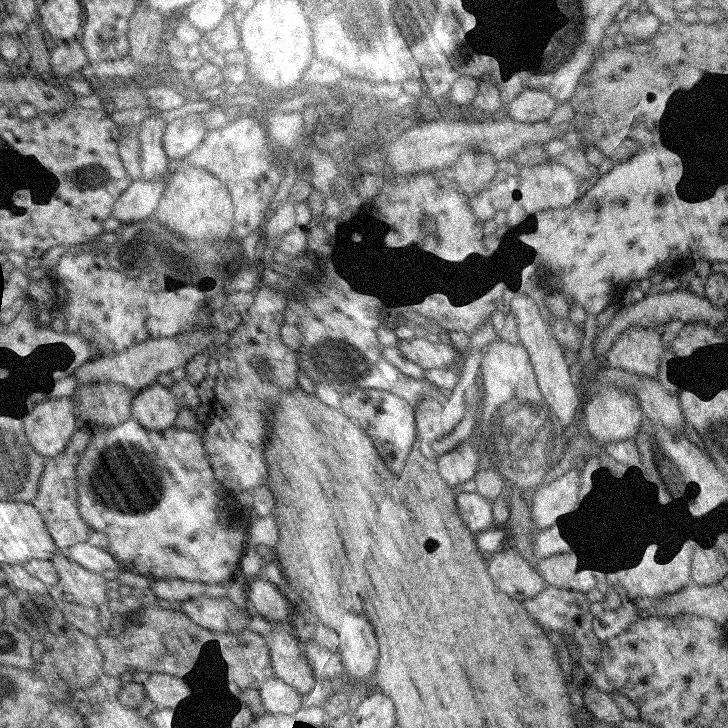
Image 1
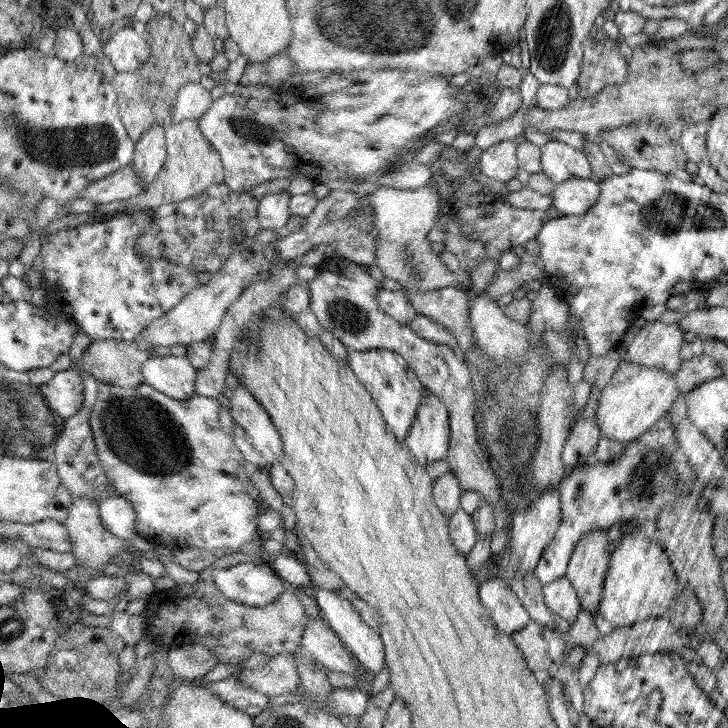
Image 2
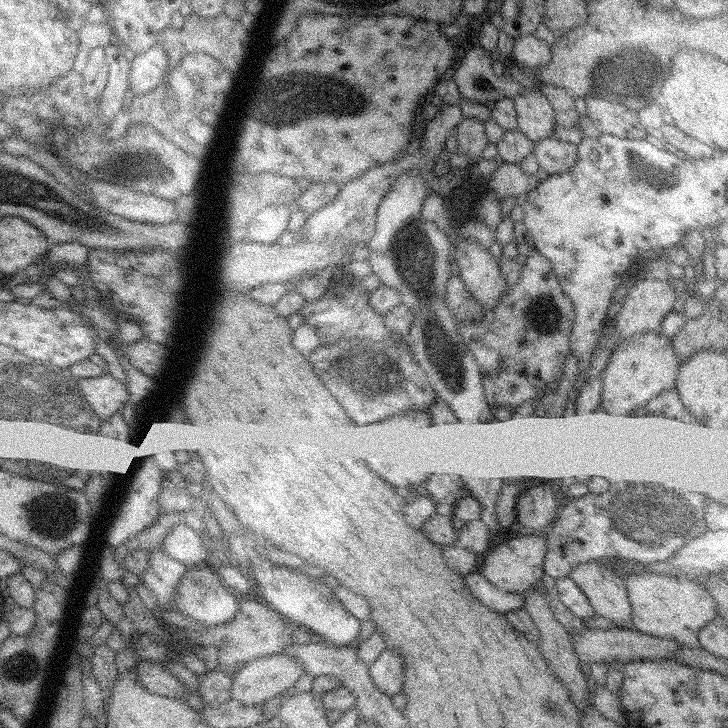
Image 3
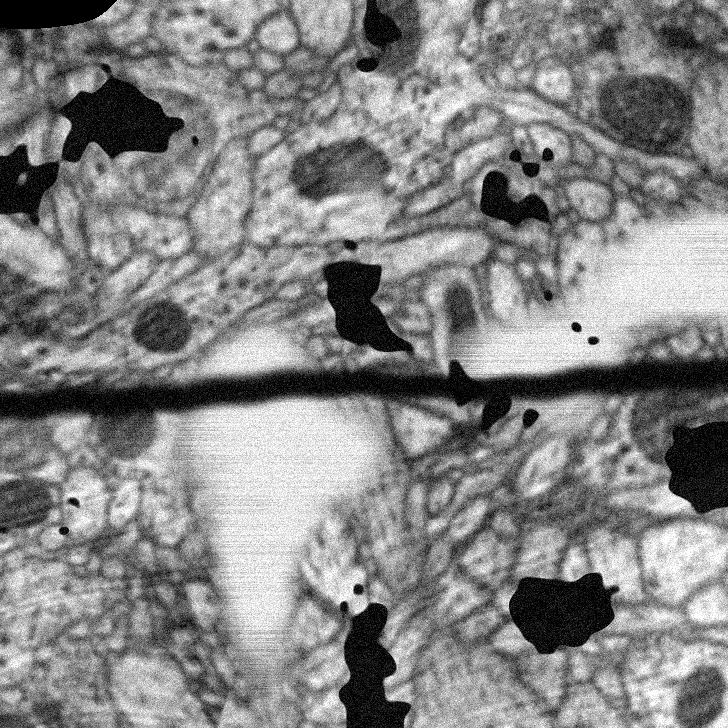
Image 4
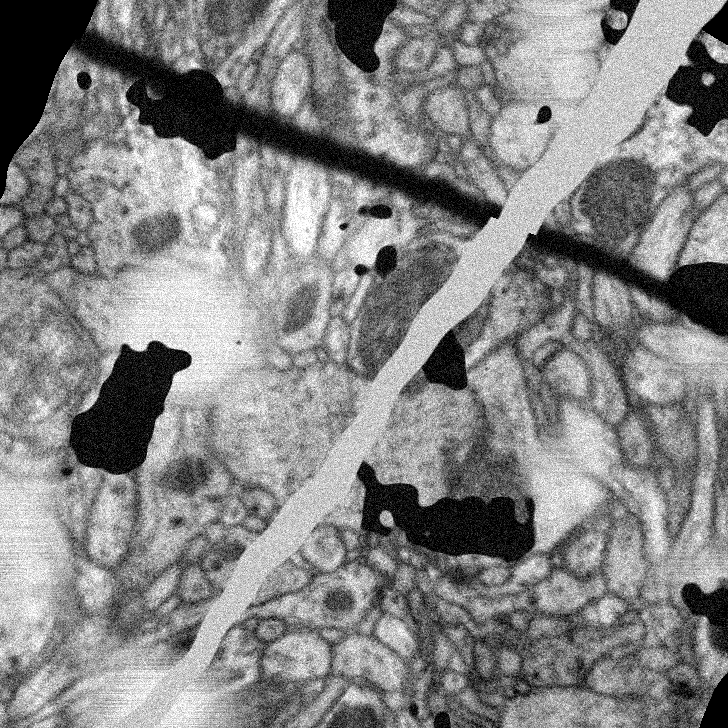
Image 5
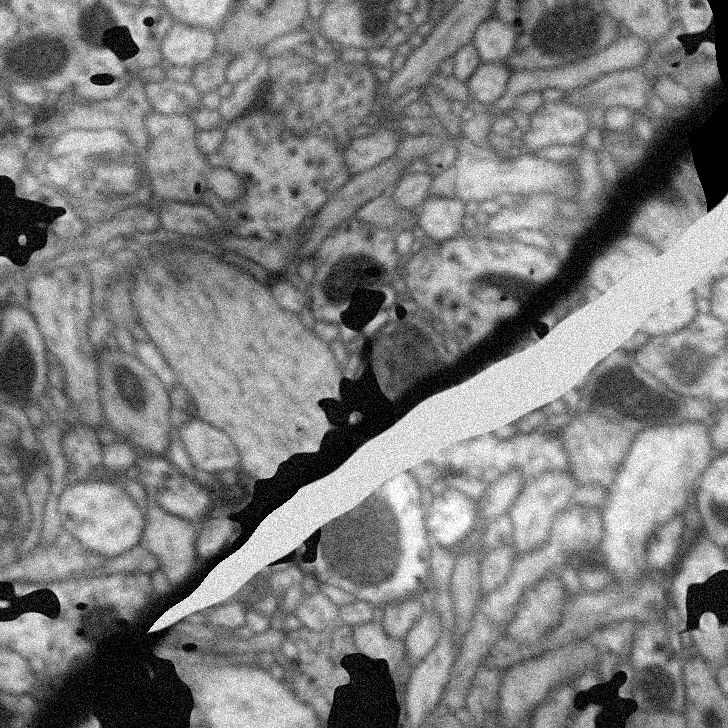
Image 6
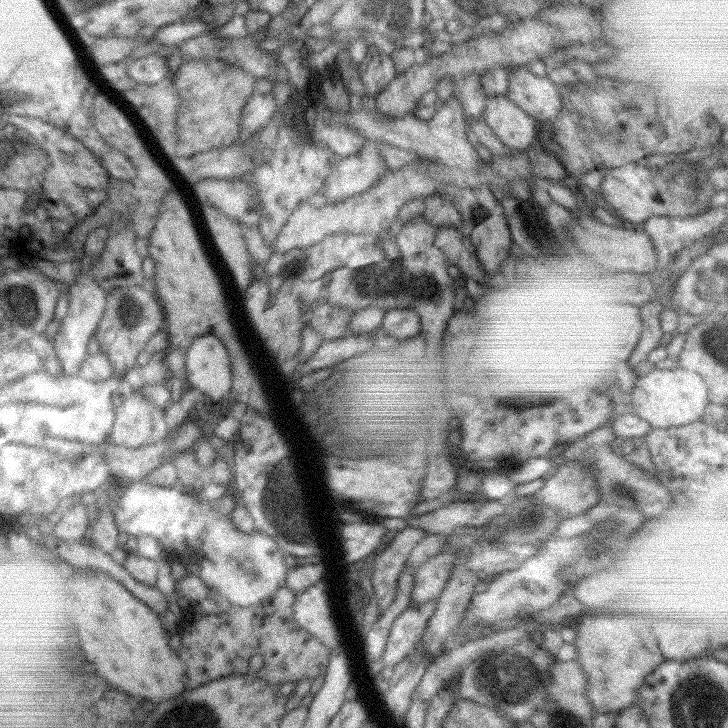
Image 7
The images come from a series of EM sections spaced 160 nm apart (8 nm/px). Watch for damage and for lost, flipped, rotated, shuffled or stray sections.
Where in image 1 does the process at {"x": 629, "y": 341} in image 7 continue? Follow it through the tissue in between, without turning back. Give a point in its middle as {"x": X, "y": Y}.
{"x": 642, "y": 352}

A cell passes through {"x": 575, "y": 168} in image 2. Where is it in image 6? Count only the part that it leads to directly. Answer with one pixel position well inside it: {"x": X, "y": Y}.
{"x": 487, "y": 82}

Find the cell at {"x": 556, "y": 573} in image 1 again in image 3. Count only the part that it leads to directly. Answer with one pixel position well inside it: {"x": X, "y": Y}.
{"x": 572, "y": 599}

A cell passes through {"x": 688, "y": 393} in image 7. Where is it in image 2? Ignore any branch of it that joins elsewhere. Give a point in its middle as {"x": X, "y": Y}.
{"x": 633, "y": 401}

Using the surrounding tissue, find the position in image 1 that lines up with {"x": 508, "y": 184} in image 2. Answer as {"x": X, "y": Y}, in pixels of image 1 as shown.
{"x": 478, "y": 219}

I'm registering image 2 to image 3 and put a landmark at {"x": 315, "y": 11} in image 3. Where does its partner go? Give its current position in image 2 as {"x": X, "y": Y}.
{"x": 329, "y": 58}

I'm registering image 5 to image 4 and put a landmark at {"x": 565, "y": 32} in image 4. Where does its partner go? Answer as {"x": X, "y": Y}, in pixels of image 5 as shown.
{"x": 154, "y": 47}

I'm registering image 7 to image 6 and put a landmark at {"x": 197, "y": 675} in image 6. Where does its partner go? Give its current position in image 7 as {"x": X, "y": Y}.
{"x": 106, "y": 603}

